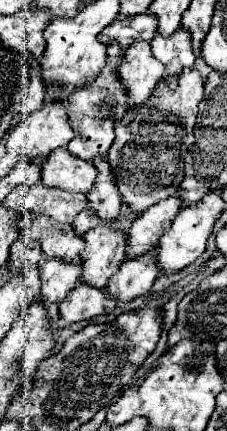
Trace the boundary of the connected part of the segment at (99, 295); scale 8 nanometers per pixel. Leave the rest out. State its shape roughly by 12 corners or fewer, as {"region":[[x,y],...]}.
{"region":[[78,285],[60,303],[64,325],[116,309],[106,291]]}

